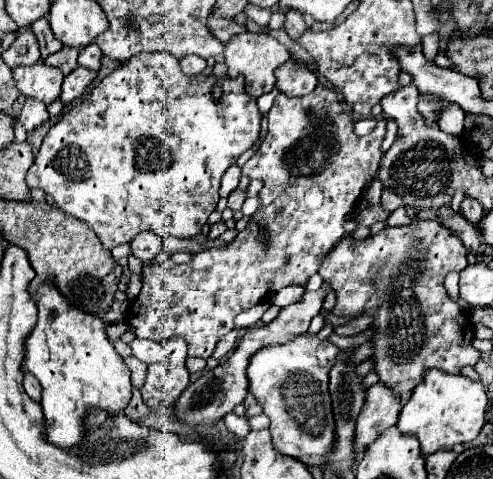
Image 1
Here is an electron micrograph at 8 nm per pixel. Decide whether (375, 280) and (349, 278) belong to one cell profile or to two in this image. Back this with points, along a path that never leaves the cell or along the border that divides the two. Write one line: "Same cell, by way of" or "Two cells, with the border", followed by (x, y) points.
Same cell, by way of (361, 272)

